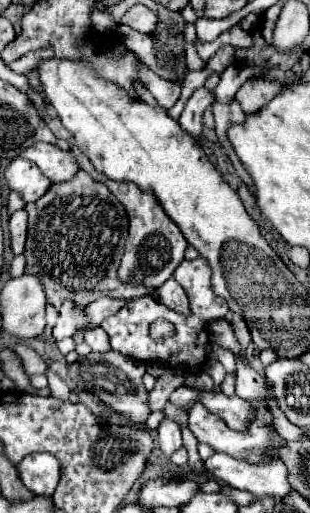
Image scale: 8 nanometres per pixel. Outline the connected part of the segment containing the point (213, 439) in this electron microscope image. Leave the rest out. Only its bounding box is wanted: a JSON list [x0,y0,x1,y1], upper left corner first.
[188,404,282,462]

